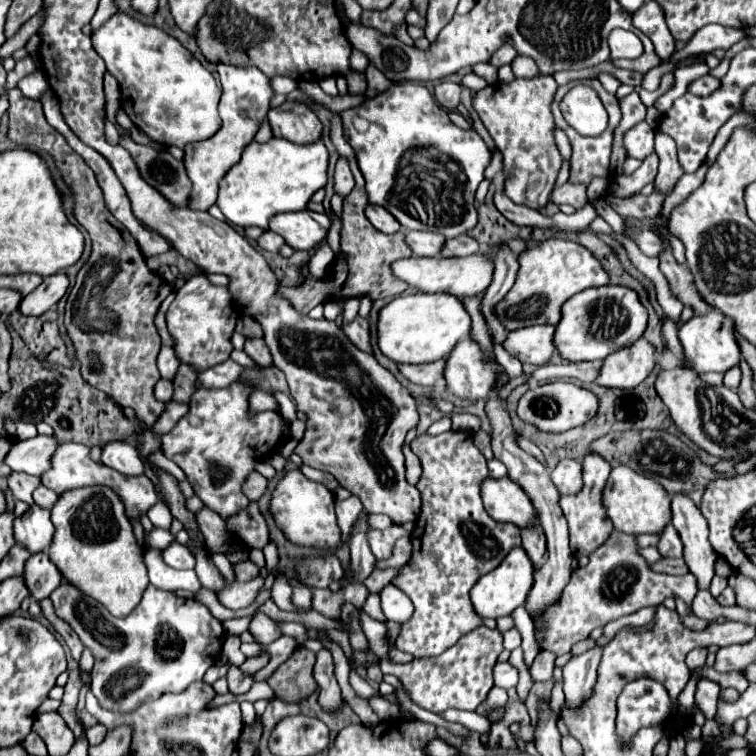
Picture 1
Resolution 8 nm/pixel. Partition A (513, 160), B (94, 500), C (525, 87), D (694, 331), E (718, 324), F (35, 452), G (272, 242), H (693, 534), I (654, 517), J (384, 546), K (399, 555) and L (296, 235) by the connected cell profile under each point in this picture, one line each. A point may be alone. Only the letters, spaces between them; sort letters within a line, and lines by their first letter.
A C
B
D E
F
G
H
I
J
K
L

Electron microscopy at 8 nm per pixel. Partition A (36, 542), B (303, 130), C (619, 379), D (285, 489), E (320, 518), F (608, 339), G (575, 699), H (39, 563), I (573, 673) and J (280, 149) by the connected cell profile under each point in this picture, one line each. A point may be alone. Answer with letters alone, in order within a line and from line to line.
A
B
C
D E
F
G I
H
J

